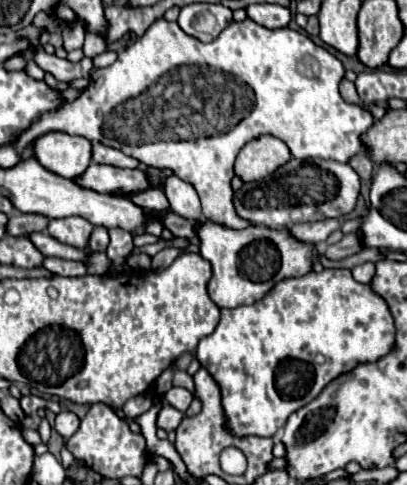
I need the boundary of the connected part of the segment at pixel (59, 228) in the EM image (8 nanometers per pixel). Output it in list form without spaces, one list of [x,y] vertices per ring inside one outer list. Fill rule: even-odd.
[[[67,217],[67,219],[51,219],[49,221],[49,233],[65,243],[65,245],[73,245],[79,249],[87,247],[87,239],[93,231],[93,225],[87,223],[87,219],[79,219],[79,217]]]

